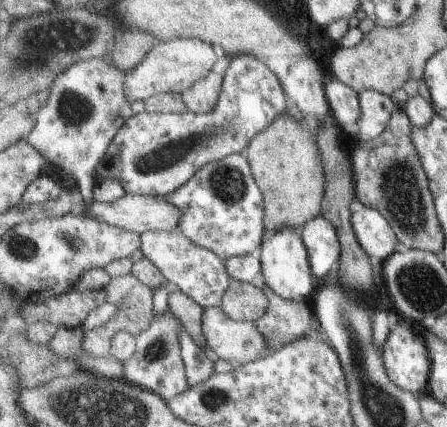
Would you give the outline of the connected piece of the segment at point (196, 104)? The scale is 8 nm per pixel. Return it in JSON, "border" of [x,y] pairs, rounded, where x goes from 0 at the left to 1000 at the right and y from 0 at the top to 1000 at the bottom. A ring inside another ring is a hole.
{"border":[[[481,169],[443,187],[427,206],[407,218],[418,258],[441,267],[477,262],[485,248],[501,180]]]}

